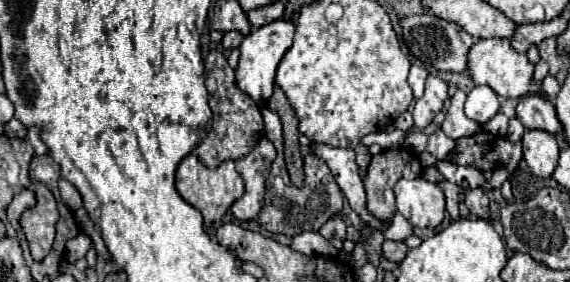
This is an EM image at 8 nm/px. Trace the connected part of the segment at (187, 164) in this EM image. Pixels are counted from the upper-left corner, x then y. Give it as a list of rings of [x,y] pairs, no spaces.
[[[188,154],[176,170],[176,190],[188,204],[192,204],[196,210],[200,210],[204,224],[210,226],[214,222],[220,222],[222,216],[226,214],[226,210],[232,206],[232,202],[244,194],[244,182],[242,182],[240,174],[236,172],[232,160],[226,160],[218,168],[210,170],[198,160],[196,154]]]

